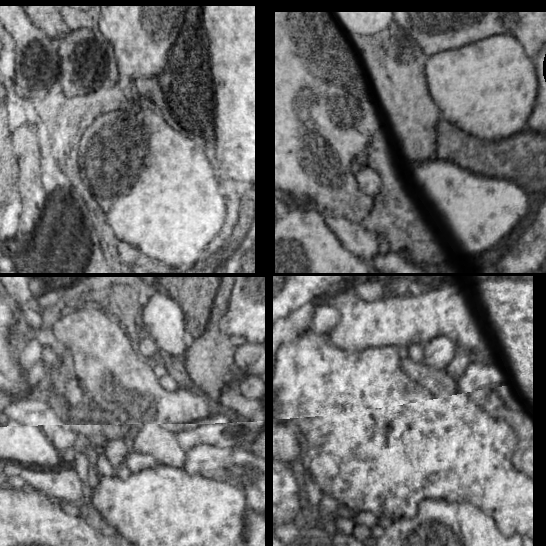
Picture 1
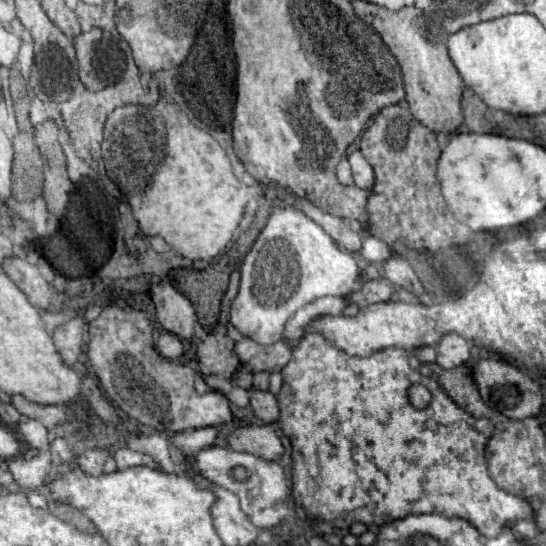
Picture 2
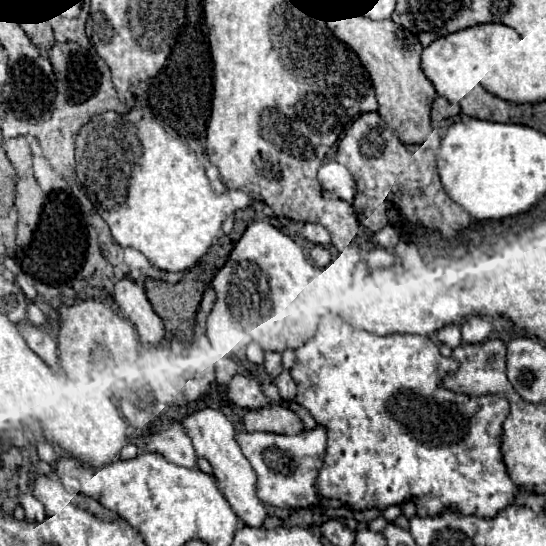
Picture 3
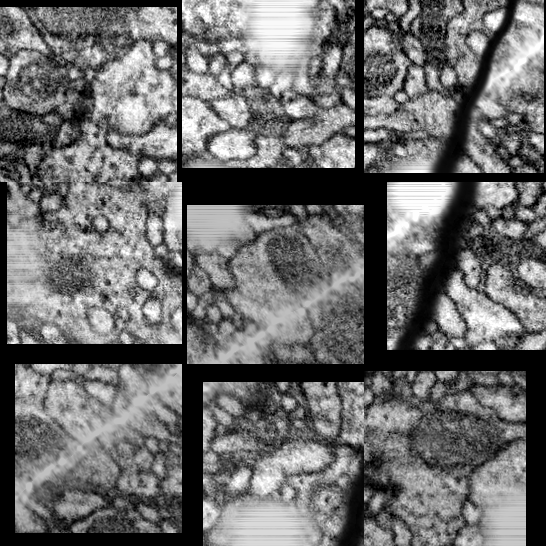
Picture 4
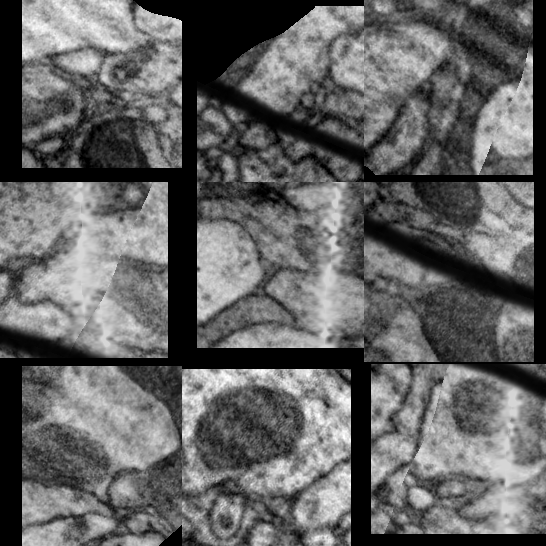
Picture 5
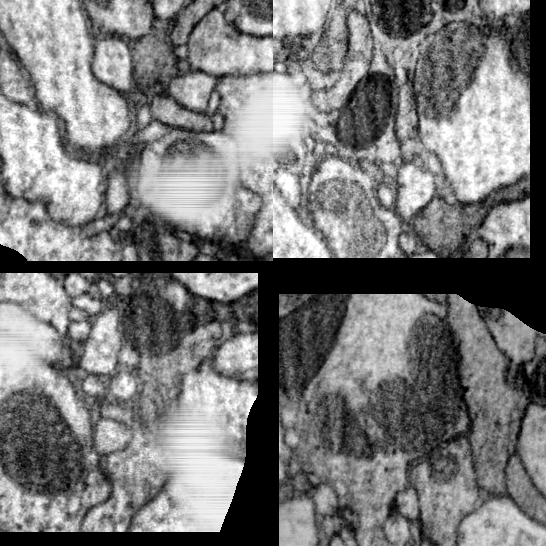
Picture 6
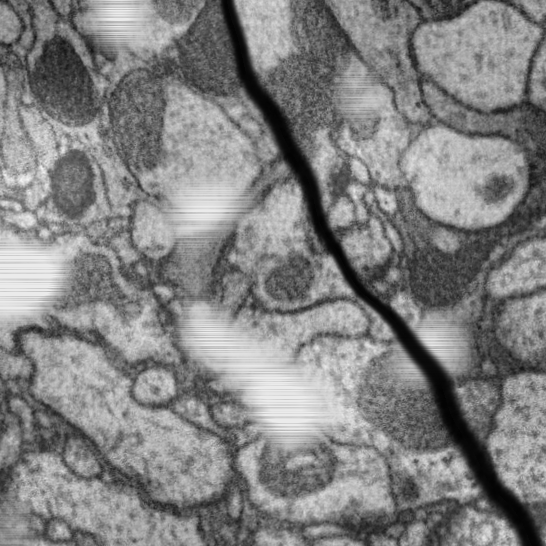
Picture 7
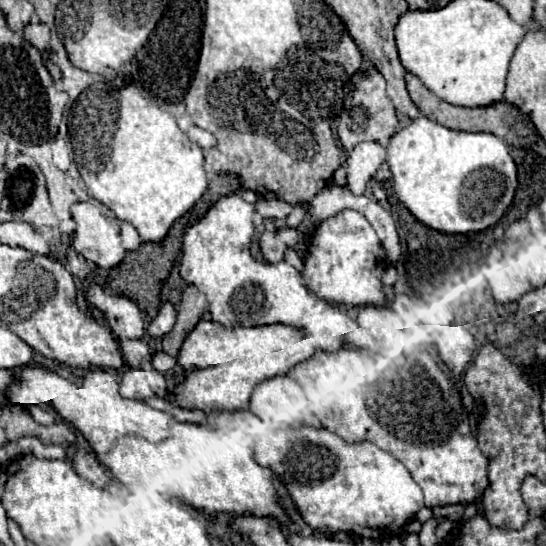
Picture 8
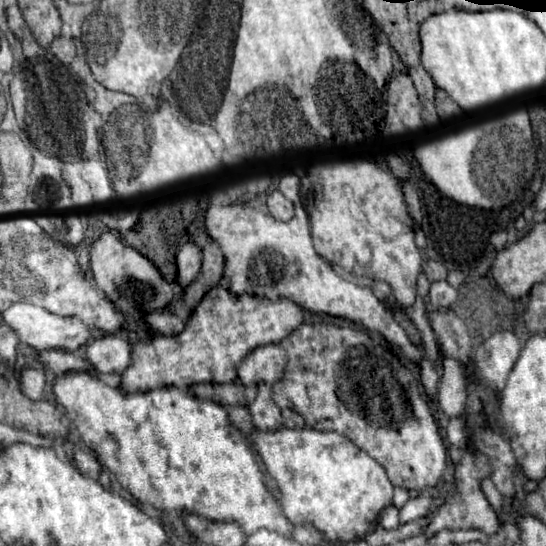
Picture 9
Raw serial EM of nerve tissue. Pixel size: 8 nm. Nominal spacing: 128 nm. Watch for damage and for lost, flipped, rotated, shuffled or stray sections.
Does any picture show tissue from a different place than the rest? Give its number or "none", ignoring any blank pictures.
4

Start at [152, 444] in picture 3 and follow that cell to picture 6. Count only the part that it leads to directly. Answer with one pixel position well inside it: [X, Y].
[156, 130]

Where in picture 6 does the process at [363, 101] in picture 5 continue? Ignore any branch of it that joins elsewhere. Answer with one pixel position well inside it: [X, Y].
[118, 196]

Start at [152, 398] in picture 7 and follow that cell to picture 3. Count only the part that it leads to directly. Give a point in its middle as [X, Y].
[212, 432]

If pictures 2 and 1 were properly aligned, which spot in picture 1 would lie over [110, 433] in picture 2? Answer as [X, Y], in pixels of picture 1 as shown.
[124, 433]

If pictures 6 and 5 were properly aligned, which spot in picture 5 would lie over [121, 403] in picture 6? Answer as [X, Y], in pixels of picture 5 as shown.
[252, 531]

